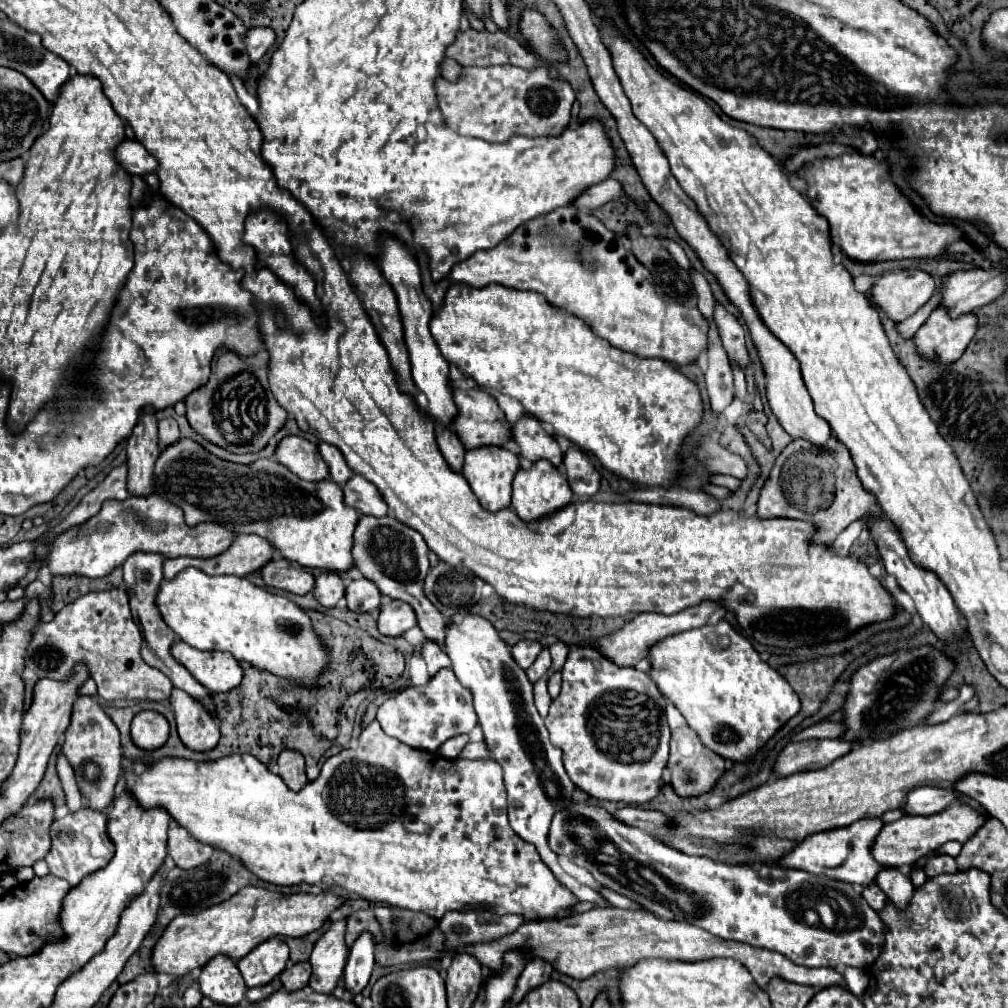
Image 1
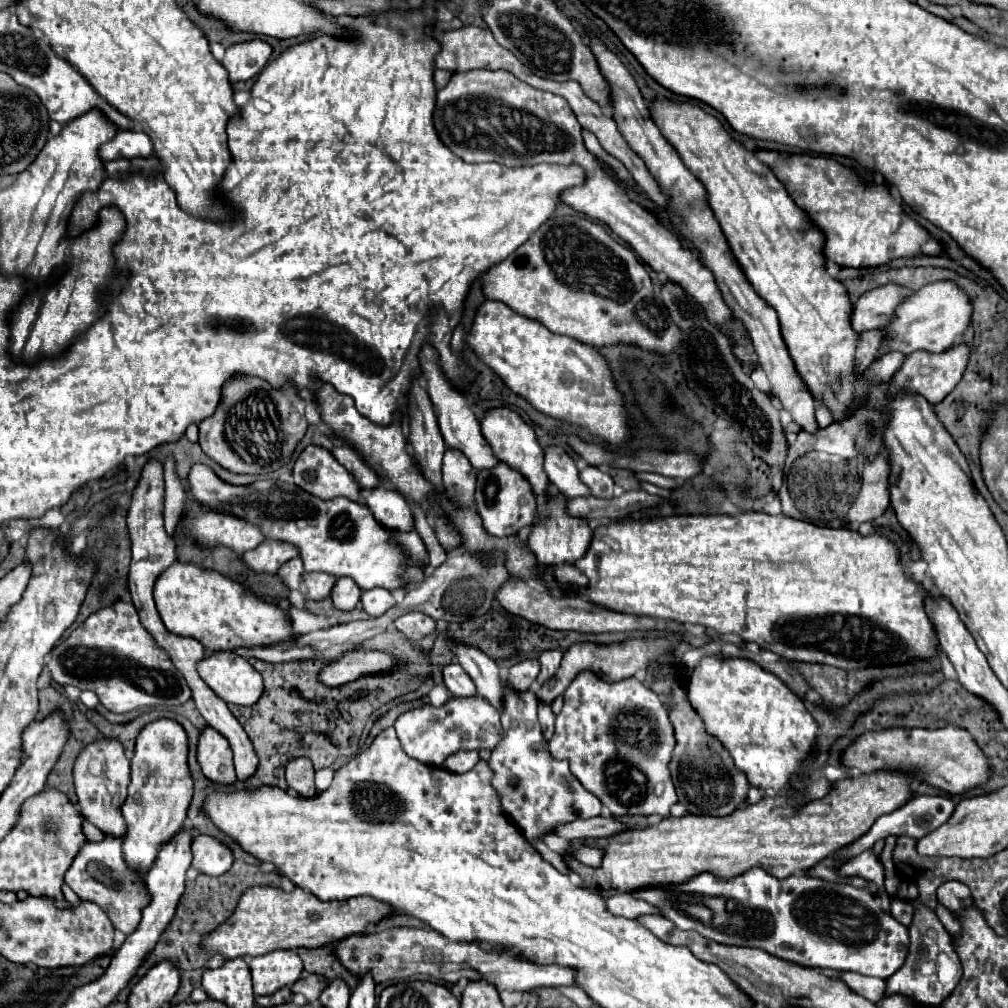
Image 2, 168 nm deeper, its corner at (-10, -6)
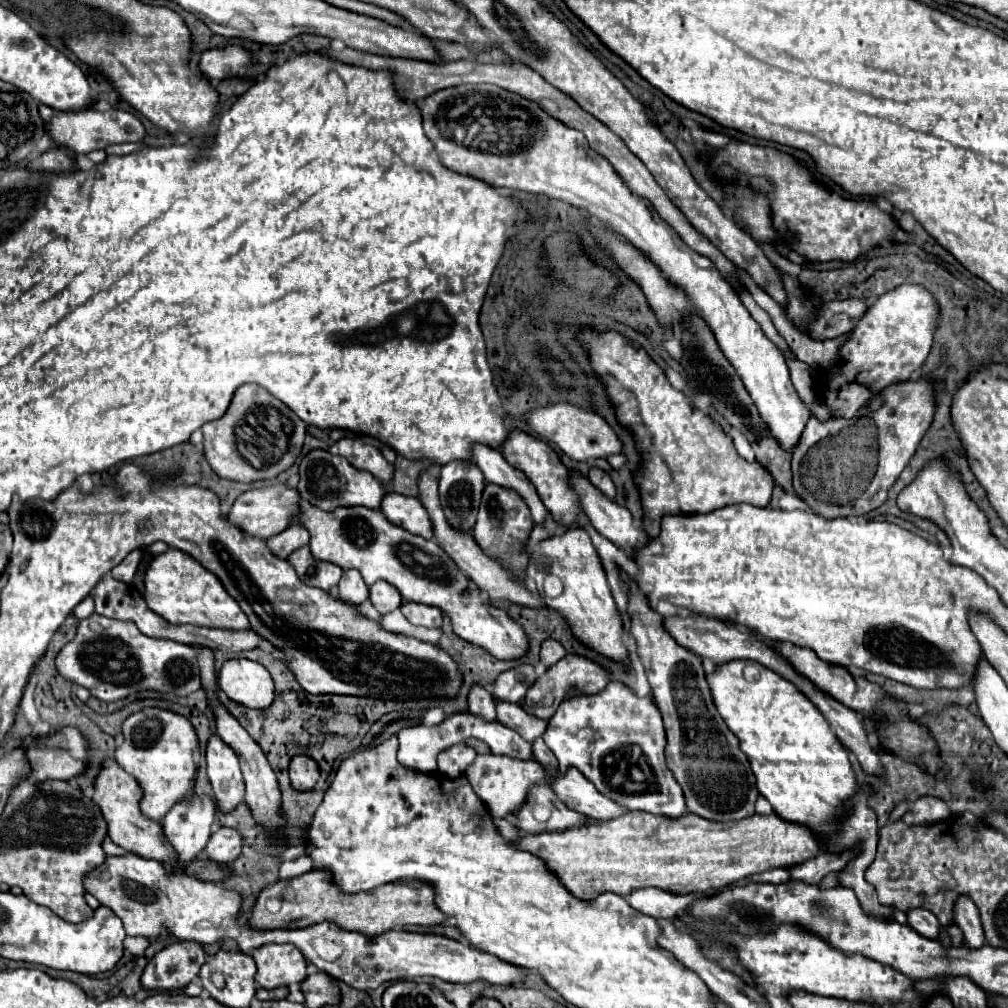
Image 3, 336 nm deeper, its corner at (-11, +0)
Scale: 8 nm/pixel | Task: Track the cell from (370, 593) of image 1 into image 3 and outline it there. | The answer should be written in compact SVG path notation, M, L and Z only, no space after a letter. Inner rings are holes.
M379 580L379 582L375 582L375 584L371 586L371 596L369 596L369 598L371 598L373 606L377 608L377 612L379 612L381 616L393 612L393 610L399 608L401 602L403 602L399 590L395 590L395 586L391 586L391 584L383 582L383 580Z

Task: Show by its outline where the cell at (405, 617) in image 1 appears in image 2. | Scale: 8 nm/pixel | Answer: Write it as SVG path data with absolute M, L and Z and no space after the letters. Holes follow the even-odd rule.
M408 612L408 614L400 616L394 624L408 638L422 638L436 630L436 622L422 612Z

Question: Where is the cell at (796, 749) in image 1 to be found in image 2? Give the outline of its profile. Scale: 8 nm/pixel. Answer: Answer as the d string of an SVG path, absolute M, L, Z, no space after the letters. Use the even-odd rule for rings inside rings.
M950 724L938 730L926 730L926 728L868 730L866 734L858 736L844 752L840 752L838 764L846 768L852 776L870 774L874 770L886 770L886 768L908 770L918 780L958 796L970 792L974 786L980 788L982 784L986 784L986 776L992 776L994 772L982 748L974 744L970 732L966 732L966 728L954 728Z

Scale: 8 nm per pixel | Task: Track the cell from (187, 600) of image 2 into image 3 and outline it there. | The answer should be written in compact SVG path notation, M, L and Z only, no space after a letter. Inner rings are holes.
M169 548L147 564L141 594L147 602L147 608L155 610L155 614L171 624L193 624L223 630L249 628L247 616L239 608L239 604L225 592L219 578L213 572L205 570L195 558L177 548Z

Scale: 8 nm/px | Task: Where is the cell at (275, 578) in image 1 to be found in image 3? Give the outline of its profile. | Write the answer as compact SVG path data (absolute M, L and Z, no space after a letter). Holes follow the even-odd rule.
M303 546L299 550L295 550L289 556L289 562L295 566L299 578L309 584L309 586L317 586L321 590L331 590L333 586L337 586L337 582L343 576L343 570L331 562L323 562L323 560L315 560L311 556L309 546Z

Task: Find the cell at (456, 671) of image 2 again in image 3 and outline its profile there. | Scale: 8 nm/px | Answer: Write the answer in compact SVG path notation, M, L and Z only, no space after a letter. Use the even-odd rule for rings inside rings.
M473 686L471 688L471 692L469 692L469 712L497 722L495 702L491 700L491 694L489 694L487 688L483 688L483 686Z

